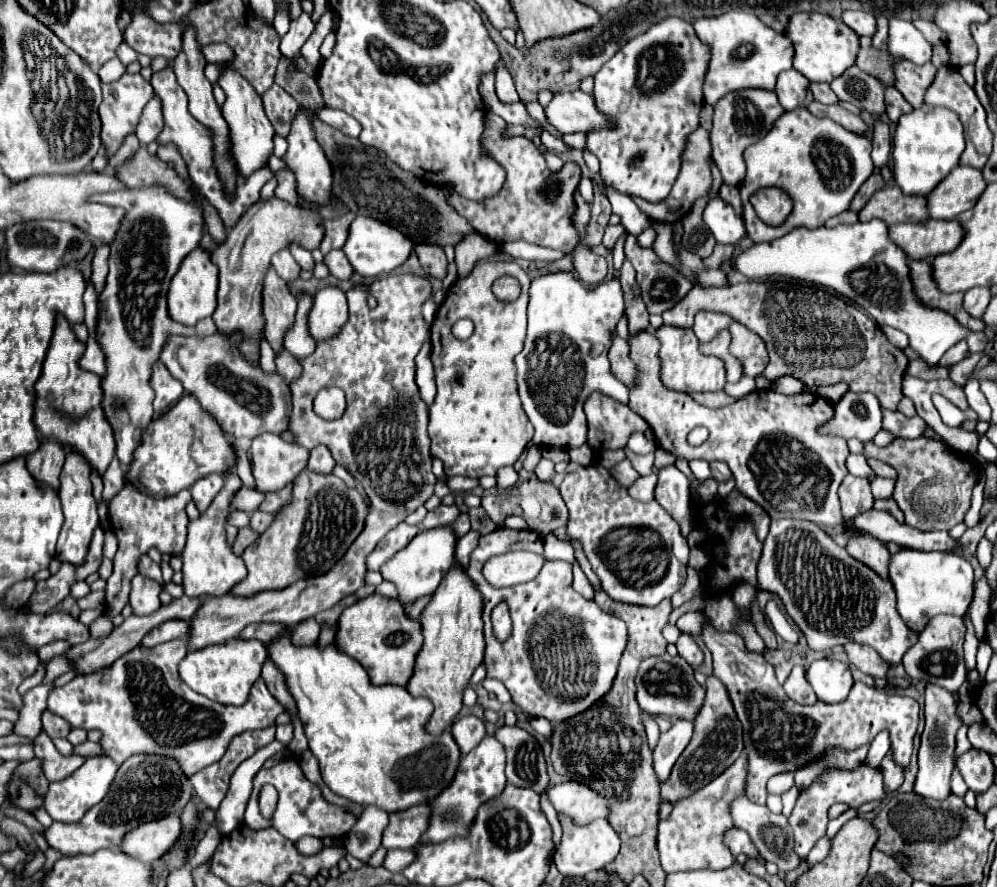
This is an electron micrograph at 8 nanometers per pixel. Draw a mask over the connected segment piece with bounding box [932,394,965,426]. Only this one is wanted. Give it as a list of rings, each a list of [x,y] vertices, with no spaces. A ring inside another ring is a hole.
[[[934,394],[932,400],[938,403],[938,410],[945,424],[957,426],[957,424],[963,420],[963,416],[965,416],[965,414],[963,414],[961,410],[957,410],[955,406],[951,406],[951,402],[949,402],[949,400],[947,400],[944,396]]]

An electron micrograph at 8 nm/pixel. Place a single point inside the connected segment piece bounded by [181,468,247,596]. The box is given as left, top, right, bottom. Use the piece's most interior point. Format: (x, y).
(209, 566)

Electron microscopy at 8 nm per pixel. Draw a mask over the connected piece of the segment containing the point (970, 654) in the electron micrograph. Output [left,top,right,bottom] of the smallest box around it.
[963,614,977,670]

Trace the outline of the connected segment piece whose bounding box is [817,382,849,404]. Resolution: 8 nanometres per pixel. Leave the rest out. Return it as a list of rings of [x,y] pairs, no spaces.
[[[835,384],[835,386],[823,386],[823,388],[817,388],[817,394],[823,398],[827,398],[831,404],[835,404],[839,398],[841,398],[841,394],[845,394],[849,390],[849,386],[847,384]]]

